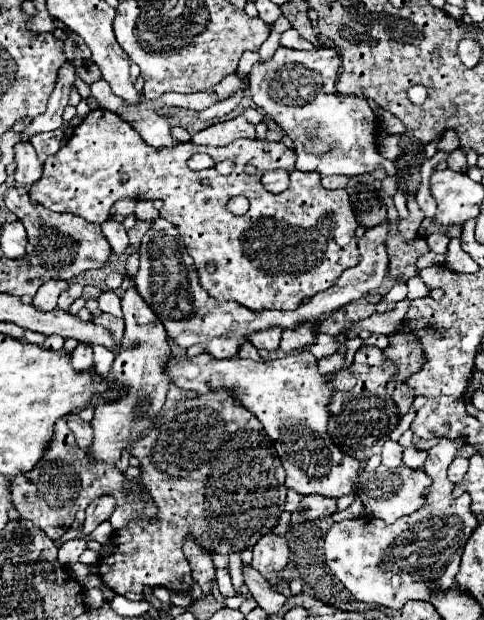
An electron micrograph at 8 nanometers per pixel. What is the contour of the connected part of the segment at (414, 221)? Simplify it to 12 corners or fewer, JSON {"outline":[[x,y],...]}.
{"outline":[[412,193],[410,215],[400,221],[406,241],[418,235],[422,211]]}

